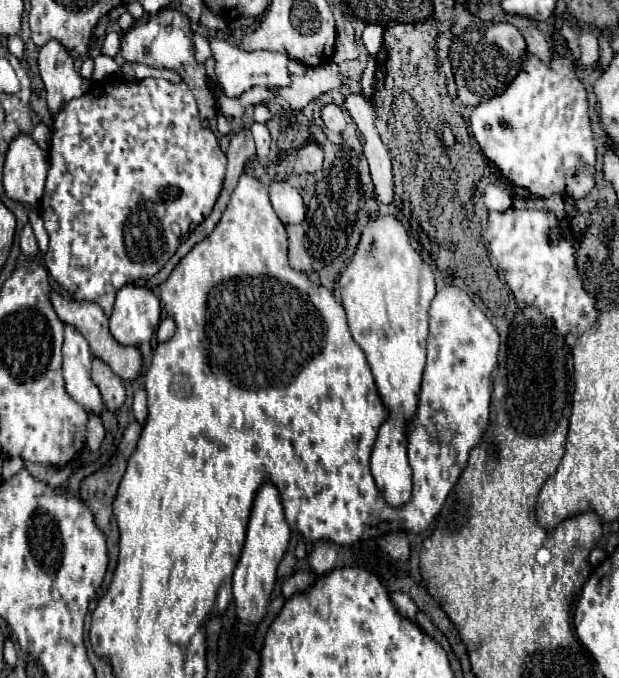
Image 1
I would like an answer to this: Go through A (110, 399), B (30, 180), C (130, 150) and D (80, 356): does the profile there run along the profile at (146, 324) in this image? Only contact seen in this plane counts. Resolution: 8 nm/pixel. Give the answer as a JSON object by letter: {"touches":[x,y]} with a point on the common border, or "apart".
{"A":"apart","B":"apart","C":{"touches":[116,295]},"D":"apart"}

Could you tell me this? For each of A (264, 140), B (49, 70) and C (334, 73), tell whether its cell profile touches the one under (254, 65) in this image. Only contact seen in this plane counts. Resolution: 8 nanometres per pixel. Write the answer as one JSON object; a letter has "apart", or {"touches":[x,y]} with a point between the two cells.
{"A":"apart","B":"apart","C":{"touches":[284,87]}}

